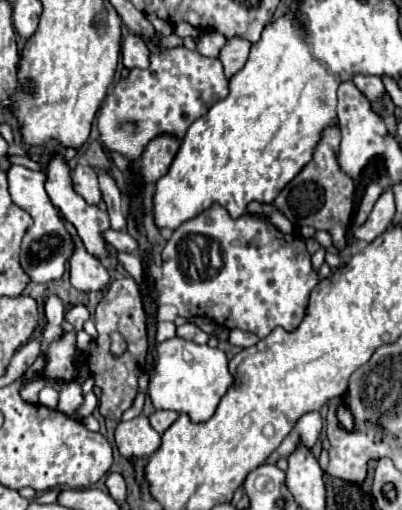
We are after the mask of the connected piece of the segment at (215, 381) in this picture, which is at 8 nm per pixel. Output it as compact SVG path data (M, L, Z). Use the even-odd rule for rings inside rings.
M181 337L157 343L155 349L155 369L149 379L149 397L155 409L187 413L195 423L207 421L215 413L221 397L233 385L233 375L229 373L229 359L225 351L211 349L209 345L197 345Z

